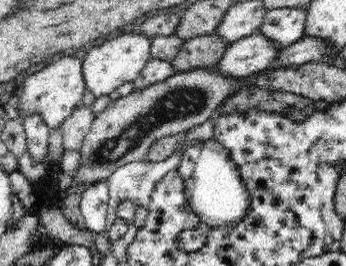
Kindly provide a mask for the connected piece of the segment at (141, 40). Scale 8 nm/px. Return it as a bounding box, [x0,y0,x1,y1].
[84,28,152,97]

